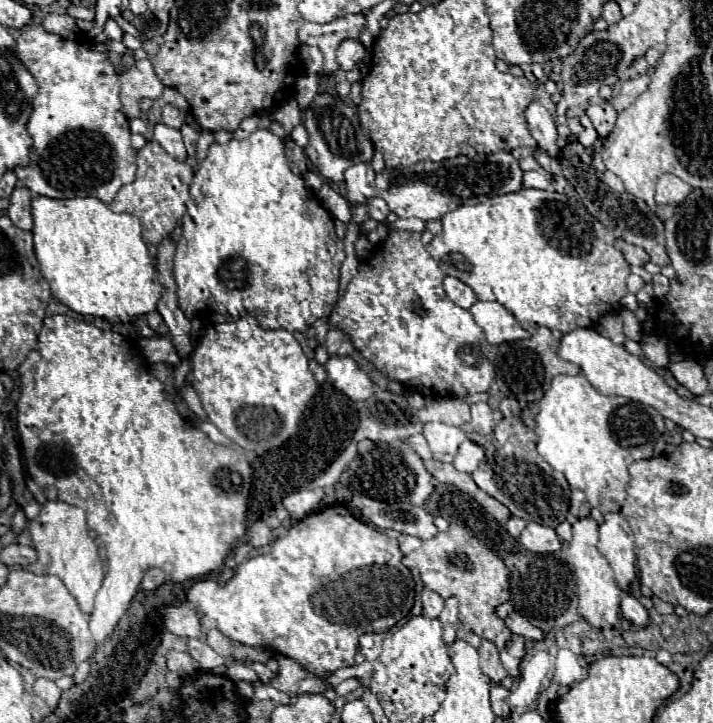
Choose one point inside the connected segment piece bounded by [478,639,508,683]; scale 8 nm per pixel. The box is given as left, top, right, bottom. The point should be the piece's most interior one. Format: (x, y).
(490, 663)

